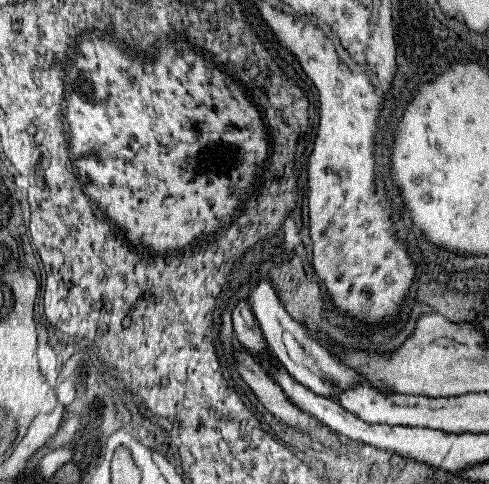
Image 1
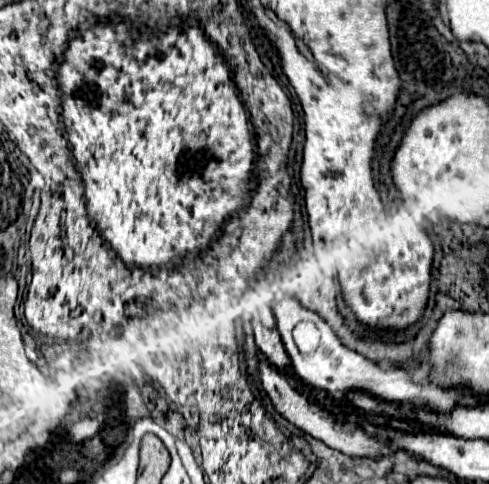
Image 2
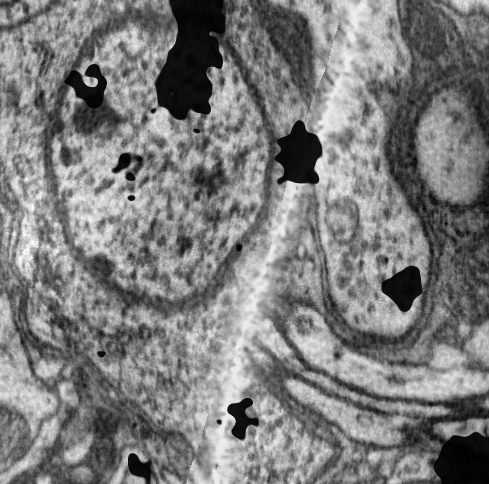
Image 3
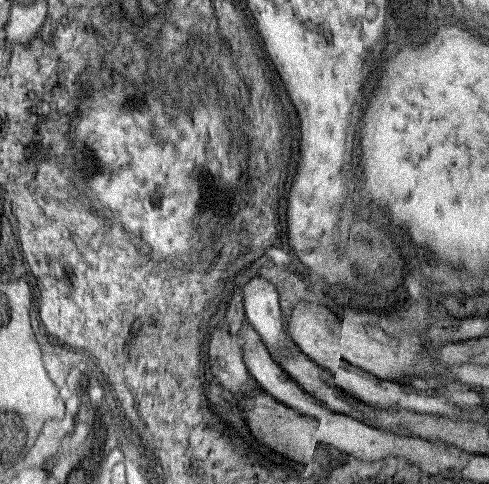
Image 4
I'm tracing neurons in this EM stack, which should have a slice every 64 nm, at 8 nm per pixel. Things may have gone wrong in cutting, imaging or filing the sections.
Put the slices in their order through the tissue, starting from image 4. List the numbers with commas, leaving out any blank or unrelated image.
4, 1, 2, 3

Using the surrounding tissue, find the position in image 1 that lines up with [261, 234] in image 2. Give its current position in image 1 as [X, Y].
[269, 229]

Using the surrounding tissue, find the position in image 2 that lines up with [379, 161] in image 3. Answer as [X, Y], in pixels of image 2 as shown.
[375, 185]

